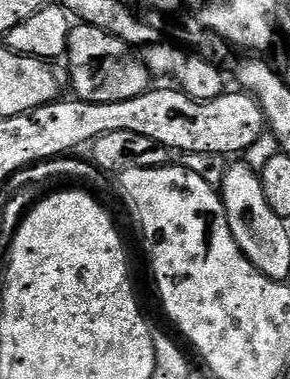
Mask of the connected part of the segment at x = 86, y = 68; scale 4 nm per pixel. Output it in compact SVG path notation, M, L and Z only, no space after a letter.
M85 24L71 25L68 44L64 55L64 63L70 69L70 86L74 89L73 97L84 102L99 102L100 104L112 104L120 100L132 100L140 96L152 86L152 75L142 65L141 57L115 34L104 32L104 28L96 28Z

